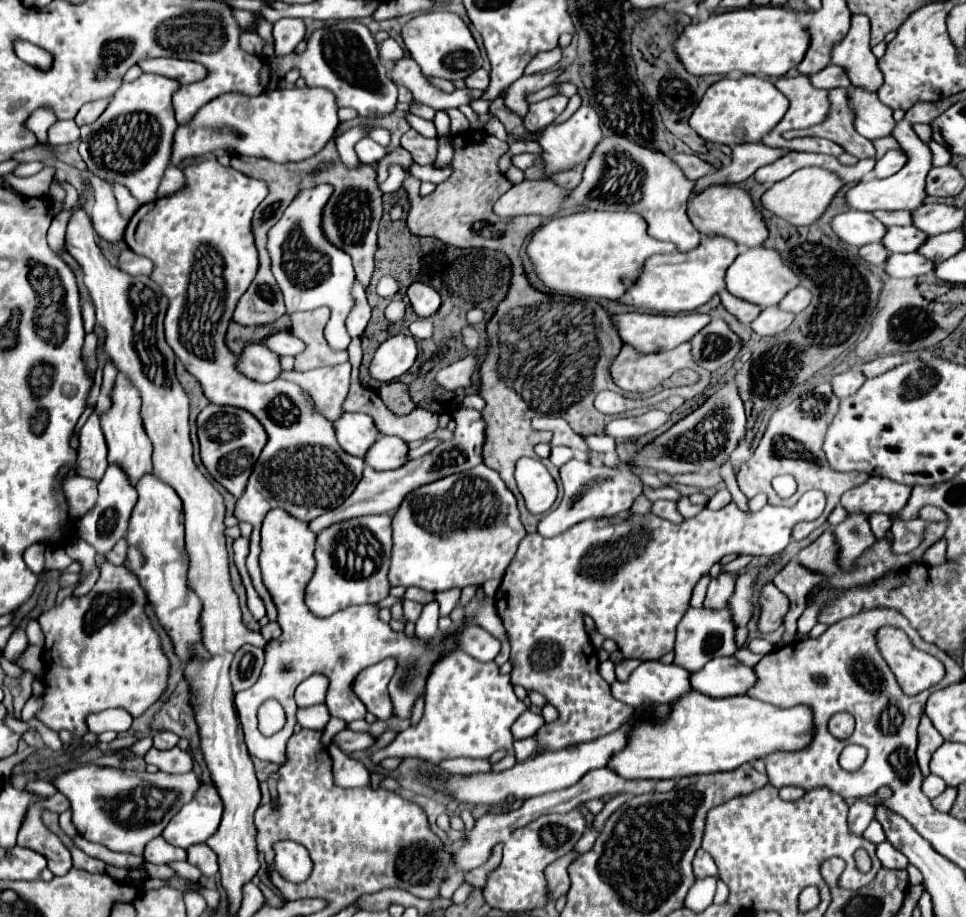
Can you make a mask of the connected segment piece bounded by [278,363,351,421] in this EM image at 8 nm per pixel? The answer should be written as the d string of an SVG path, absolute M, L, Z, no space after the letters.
M341 363L335 367L321 367L307 373L289 373L283 370L278 378L297 383L301 391L309 395L315 409L323 417L331 417L331 421L335 421L343 413L341 403L349 391L349 373L351 365Z

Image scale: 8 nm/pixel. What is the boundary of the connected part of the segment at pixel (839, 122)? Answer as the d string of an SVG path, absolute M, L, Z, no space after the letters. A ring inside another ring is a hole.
M829 89L829 103L831 109L821 125L803 129L803 131L789 131L785 135L803 135L803 137L823 137L837 145L841 145L847 153L855 155L857 159L875 157L875 147L869 139L861 137L853 129L853 113L847 107L847 89Z

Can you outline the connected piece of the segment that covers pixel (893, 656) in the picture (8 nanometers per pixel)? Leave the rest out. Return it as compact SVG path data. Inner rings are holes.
M883 627L877 633L877 643L885 661L891 665L899 685L907 695L917 695L943 679L943 665L933 655L911 649L907 635L895 627Z

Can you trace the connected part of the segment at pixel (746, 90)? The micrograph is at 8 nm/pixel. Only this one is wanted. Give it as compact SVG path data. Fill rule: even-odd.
M745 75L741 79L723 77L707 89L703 99L695 107L689 125L701 139L709 143L735 147L739 143L759 143L783 119L787 109L787 97L777 91L777 87L769 79L755 75Z

